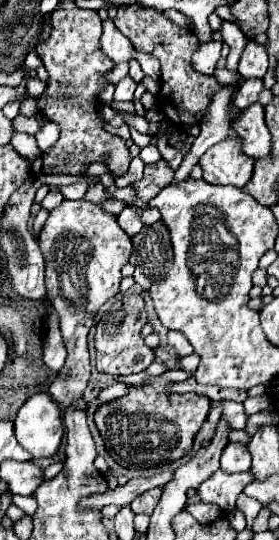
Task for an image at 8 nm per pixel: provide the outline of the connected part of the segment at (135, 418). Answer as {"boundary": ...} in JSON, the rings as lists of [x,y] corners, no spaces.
{"boundary":[[[152,378],[144,388],[134,388],[126,396],[96,410],[96,426],[104,438],[108,454],[124,468],[156,468],[190,454],[192,438],[208,416],[210,400],[202,394],[164,394],[168,380]]]}

